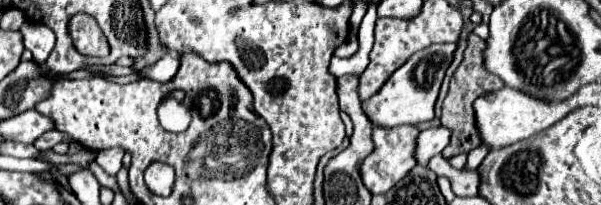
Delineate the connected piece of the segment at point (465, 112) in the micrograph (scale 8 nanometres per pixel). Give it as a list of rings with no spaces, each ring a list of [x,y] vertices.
[[[470,33],[468,37],[468,45],[466,45],[466,51],[464,51],[464,59],[460,63],[460,67],[456,69],[456,73],[452,75],[452,81],[450,81],[450,89],[448,89],[448,95],[444,99],[444,105],[442,105],[442,125],[446,129],[452,131],[452,139],[446,147],[446,151],[442,153],[444,157],[452,157],[452,155],[458,155],[458,153],[468,153],[472,151],[474,147],[480,145],[480,135],[476,131],[476,121],[474,121],[474,109],[472,109],[472,103],[484,95],[484,93],[492,93],[496,89],[502,89],[504,83],[496,77],[496,75],[490,75],[484,67],[484,55],[482,55],[482,49],[484,49],[484,39],[480,39],[476,33]]]

